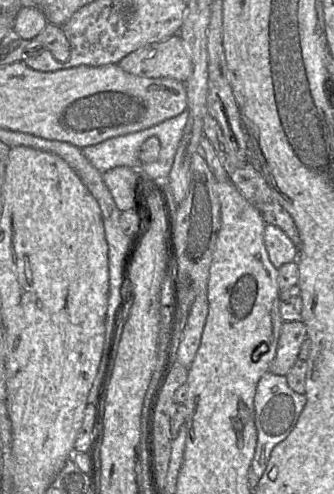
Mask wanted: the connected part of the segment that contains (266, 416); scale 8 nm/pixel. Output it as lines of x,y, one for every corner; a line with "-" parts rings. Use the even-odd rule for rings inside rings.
267,371
258,381
254,397
257,442
251,462
251,467
257,477
262,477
273,448
285,440
294,429
305,404
306,395
293,391
289,387
285,375

